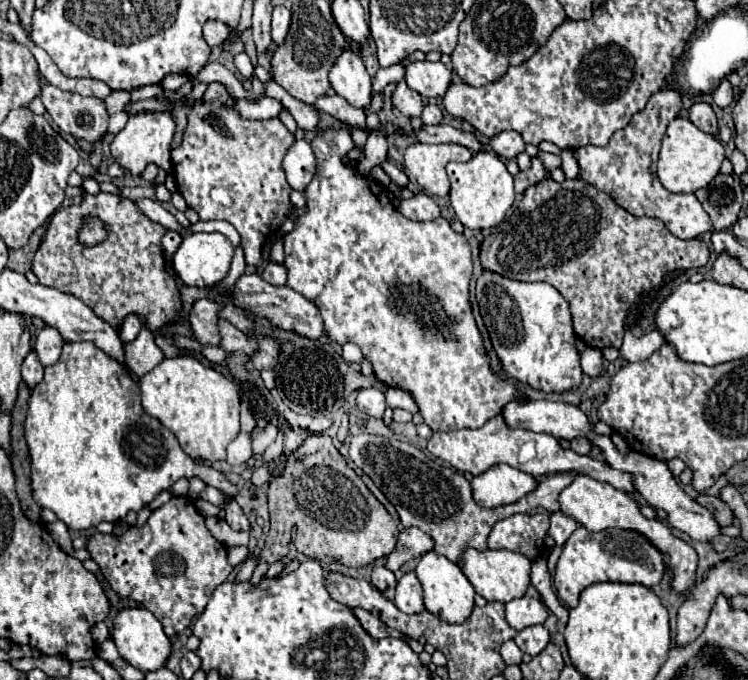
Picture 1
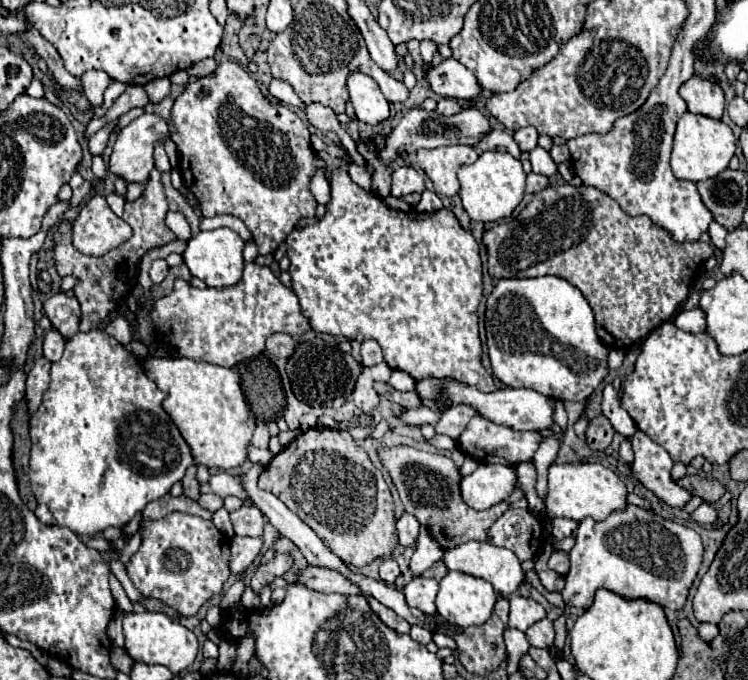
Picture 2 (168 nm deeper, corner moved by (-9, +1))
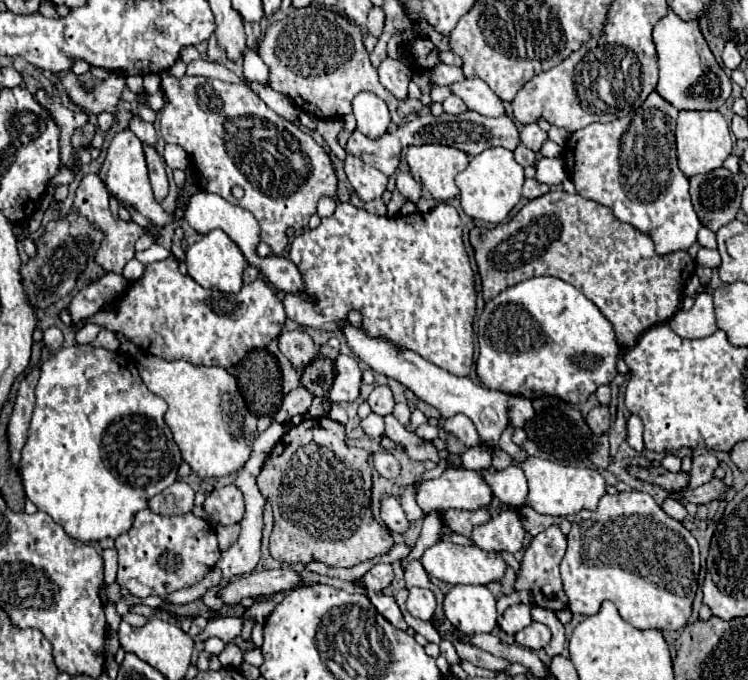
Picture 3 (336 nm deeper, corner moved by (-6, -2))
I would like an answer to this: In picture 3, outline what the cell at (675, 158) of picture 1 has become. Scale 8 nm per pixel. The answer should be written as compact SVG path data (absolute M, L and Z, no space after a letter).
M680 111L676 145L678 145L678 165L686 177L692 177L722 167L724 159L732 151L732 135L720 111Z

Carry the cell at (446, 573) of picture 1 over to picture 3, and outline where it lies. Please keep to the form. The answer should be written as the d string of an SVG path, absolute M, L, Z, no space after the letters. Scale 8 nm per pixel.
M454 585L444 597L444 613L464 633L492 633L498 625L496 599L484 585Z

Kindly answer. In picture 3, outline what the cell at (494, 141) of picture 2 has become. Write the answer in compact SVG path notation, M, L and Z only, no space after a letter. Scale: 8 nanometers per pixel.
M520 145L516 151L514 151L514 157L516 161L522 165L522 167L528 167L528 165L534 165L536 163L536 153L532 149L528 149L526 145Z

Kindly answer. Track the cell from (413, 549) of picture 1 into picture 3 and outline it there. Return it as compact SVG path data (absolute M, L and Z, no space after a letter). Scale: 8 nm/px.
M382 497L380 501L380 517L386 523L386 527L394 533L404 533L408 529L408 519L400 507L400 501L396 497Z

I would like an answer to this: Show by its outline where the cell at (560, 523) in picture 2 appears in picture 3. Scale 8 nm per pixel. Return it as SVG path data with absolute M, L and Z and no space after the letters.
M558 525L548 527L546 531L532 537L530 545L524 549L524 559L520 561L520 569L516 573L516 591L528 591L532 595L532 603L550 611L560 611L568 605L568 599L562 589L562 579L558 565L566 553L566 535L560 531Z

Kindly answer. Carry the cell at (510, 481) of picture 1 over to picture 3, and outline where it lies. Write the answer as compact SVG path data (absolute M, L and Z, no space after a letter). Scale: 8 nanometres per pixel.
M446 469L438 479L426 479L414 485L416 503L424 513L440 513L446 509L476 511L490 505L492 489L478 471Z

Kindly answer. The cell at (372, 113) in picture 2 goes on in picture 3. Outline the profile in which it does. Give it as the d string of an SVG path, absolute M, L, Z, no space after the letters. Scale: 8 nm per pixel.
M360 93L356 95L352 107L360 133L370 139L380 139L382 135L386 135L390 127L390 111L380 97L372 93Z

